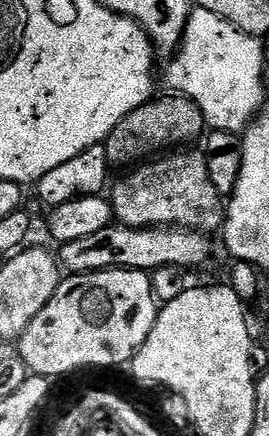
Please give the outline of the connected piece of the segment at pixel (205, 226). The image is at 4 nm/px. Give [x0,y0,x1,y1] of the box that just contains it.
[112,150,224,236]

